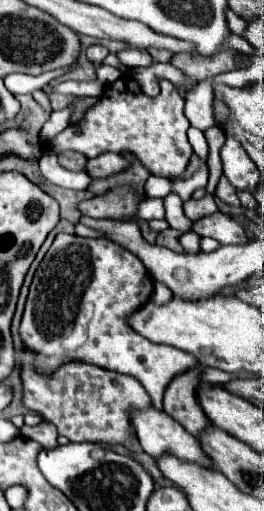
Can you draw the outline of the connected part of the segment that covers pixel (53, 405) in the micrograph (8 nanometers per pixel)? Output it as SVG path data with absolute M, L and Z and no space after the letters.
M84 362L62 364L52 376L44 376L26 368L22 372L22 384L26 388L24 406L44 414L42 418L52 422L58 428L58 434L66 436L70 442L122 444L132 434L130 410L150 406L150 396L136 378Z

